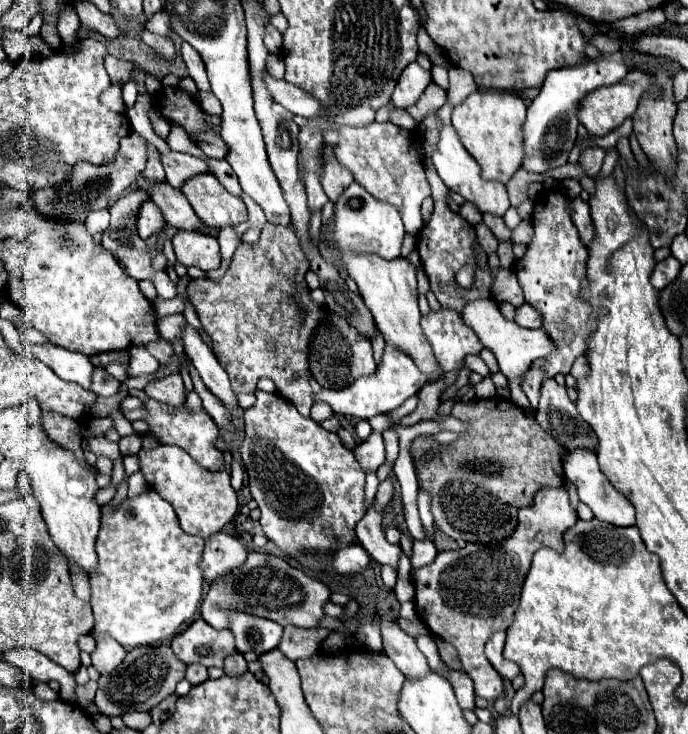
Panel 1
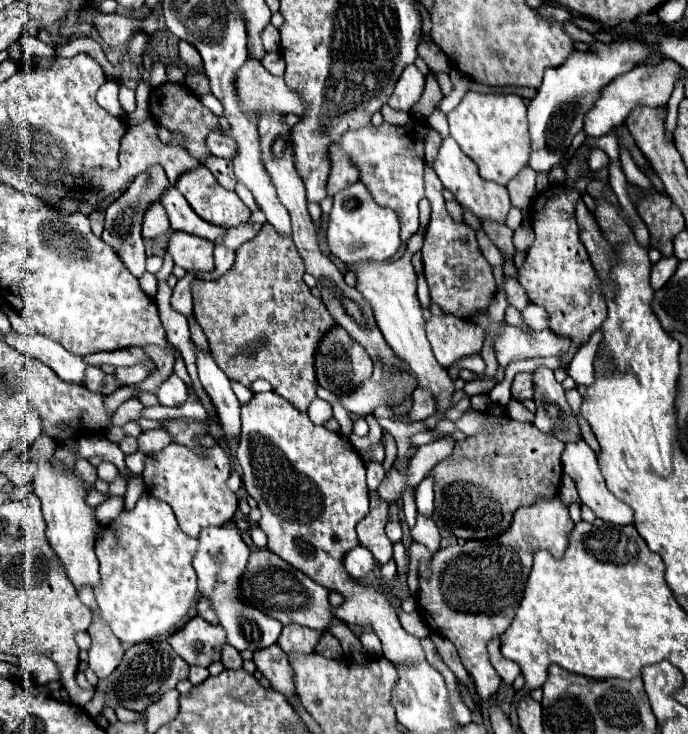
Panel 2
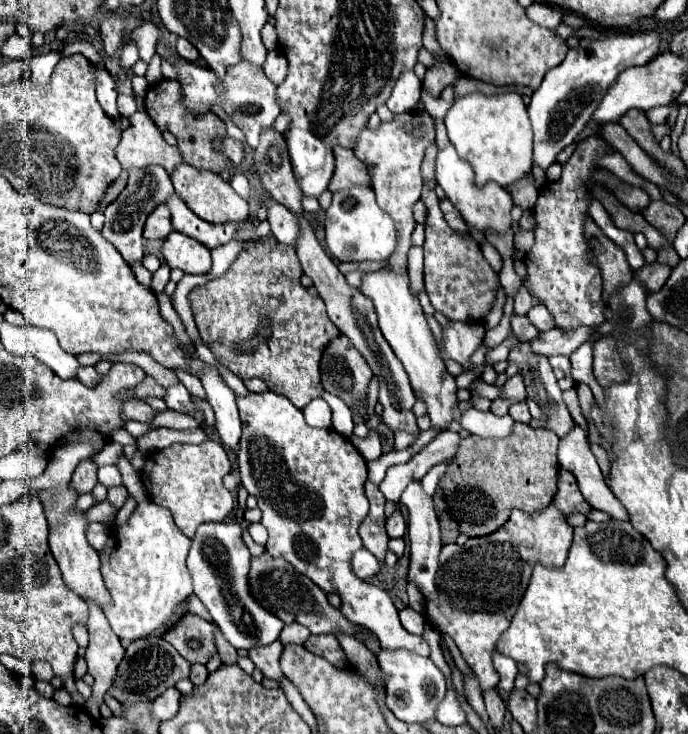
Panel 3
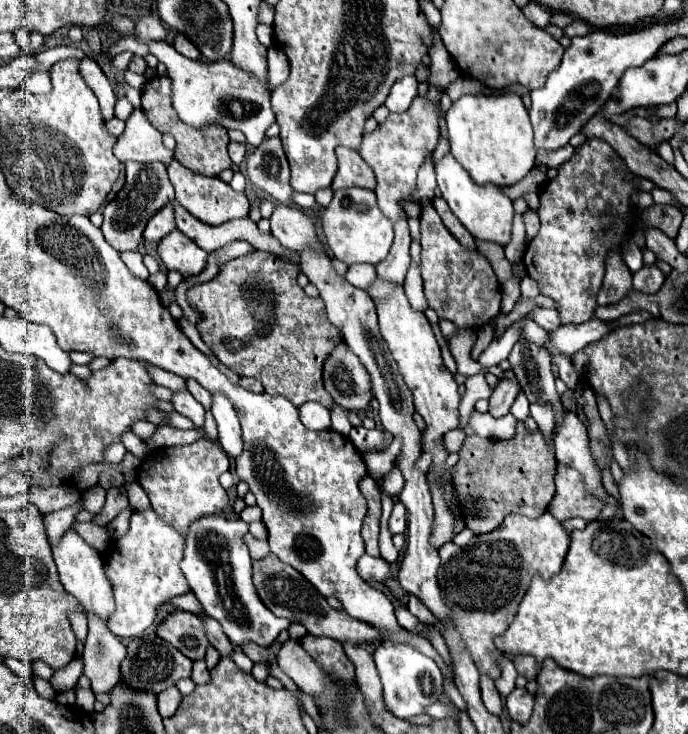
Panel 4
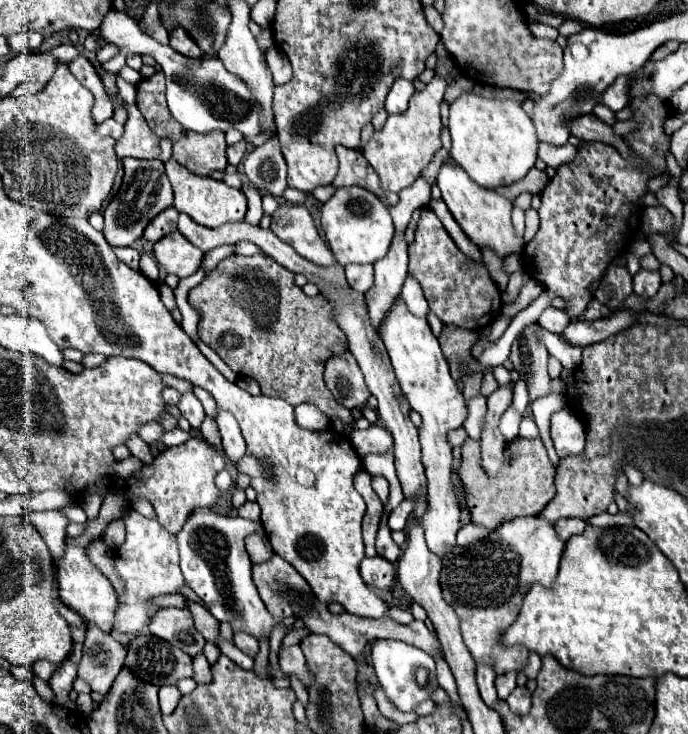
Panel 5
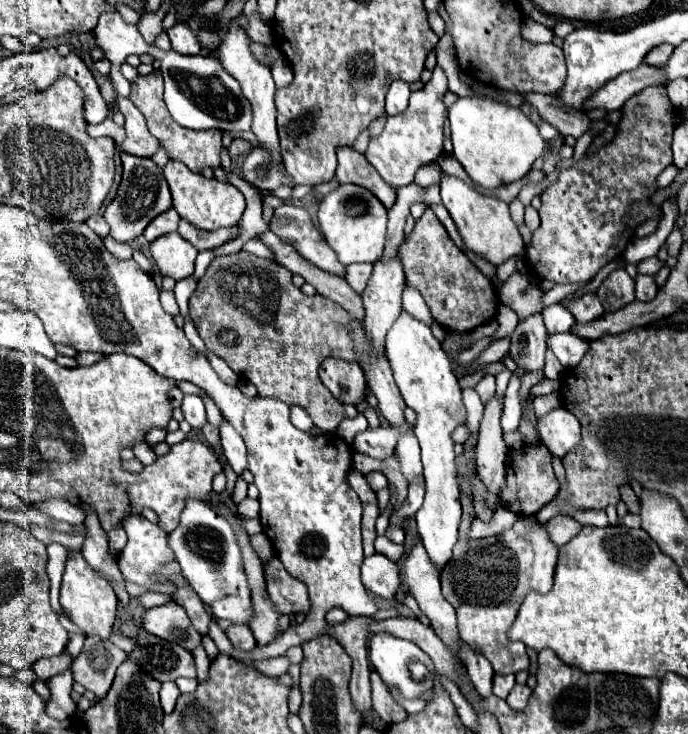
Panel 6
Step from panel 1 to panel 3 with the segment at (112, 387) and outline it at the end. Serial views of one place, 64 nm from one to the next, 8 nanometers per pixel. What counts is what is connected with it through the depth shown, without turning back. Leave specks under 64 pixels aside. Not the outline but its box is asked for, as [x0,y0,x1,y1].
[78,368,100,388]

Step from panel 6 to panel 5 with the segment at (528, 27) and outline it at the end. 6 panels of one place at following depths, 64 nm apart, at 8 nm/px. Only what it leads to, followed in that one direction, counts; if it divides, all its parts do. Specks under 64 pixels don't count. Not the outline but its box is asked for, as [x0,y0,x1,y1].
[530,22,558,40]

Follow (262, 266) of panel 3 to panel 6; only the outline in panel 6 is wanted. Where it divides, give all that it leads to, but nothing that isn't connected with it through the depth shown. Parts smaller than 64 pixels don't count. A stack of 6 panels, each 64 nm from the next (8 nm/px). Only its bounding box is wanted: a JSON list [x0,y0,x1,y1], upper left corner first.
[190,252,356,432]

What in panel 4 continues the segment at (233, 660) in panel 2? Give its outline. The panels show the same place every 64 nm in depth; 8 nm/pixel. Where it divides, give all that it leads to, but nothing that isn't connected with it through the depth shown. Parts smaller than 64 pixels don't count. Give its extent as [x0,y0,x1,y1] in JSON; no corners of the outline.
[204,616,234,656]

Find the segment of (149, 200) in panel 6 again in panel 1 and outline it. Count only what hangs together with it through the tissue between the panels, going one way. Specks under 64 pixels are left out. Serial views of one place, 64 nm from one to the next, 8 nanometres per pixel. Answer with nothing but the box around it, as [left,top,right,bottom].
[102,144,176,298]

